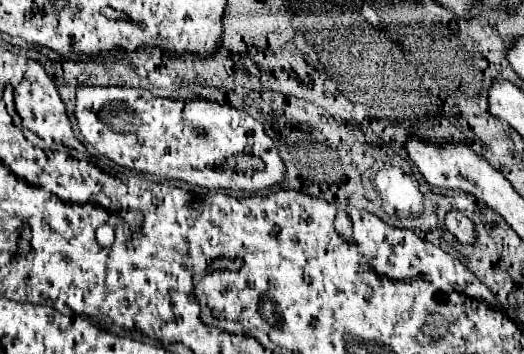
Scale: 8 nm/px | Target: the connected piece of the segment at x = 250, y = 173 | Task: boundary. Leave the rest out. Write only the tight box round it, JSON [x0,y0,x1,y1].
[77,87,285,191]

